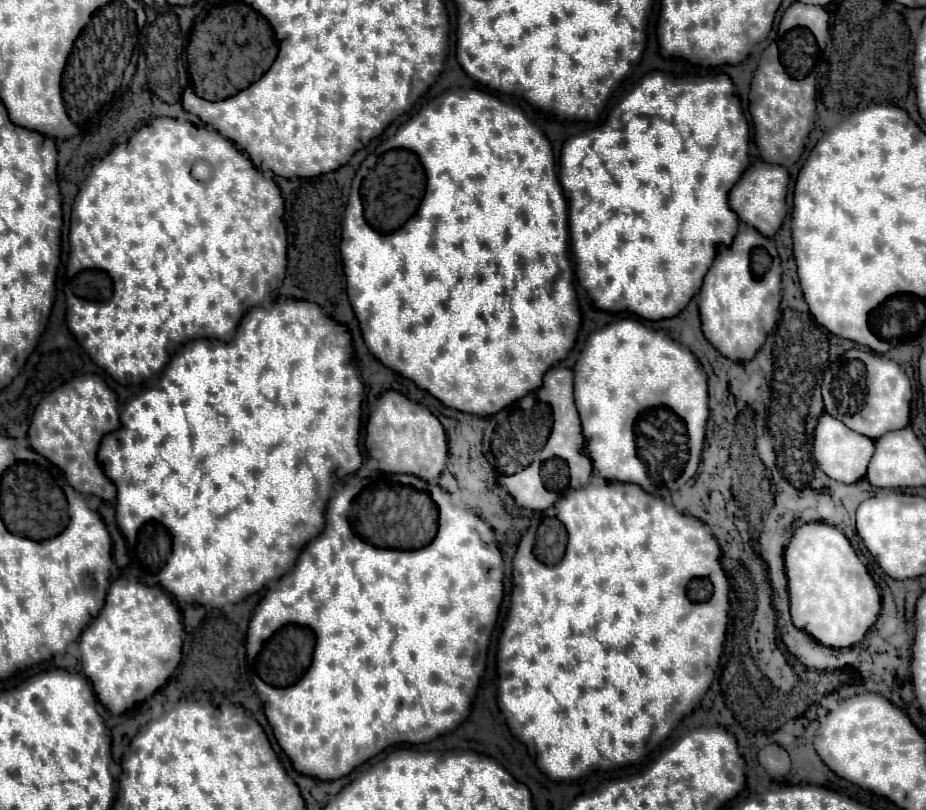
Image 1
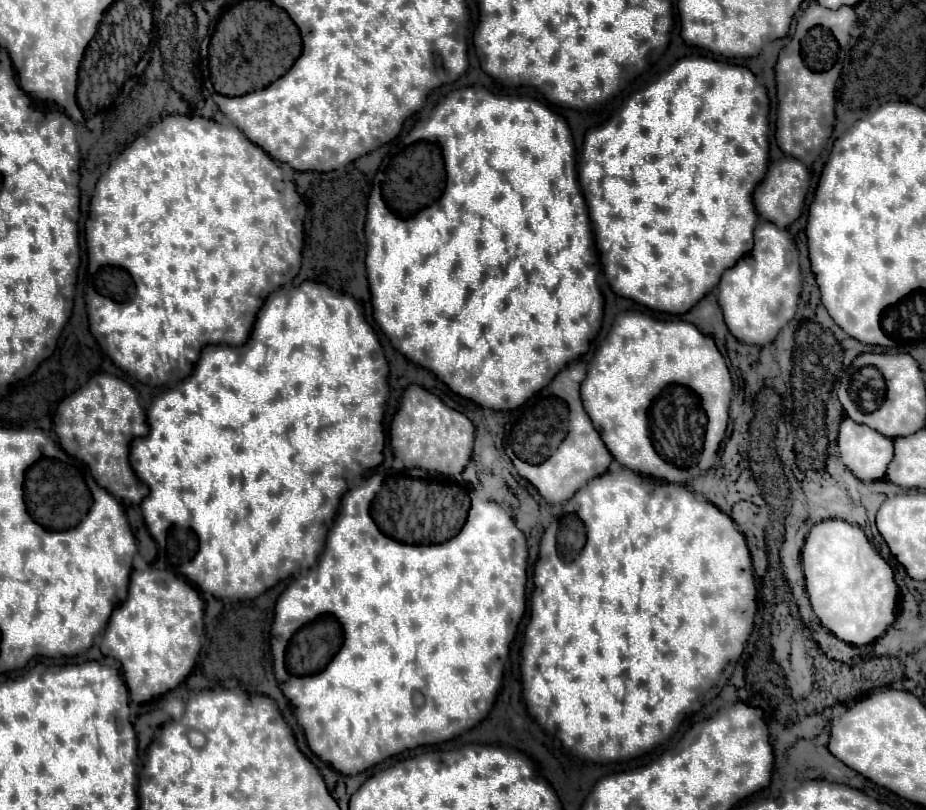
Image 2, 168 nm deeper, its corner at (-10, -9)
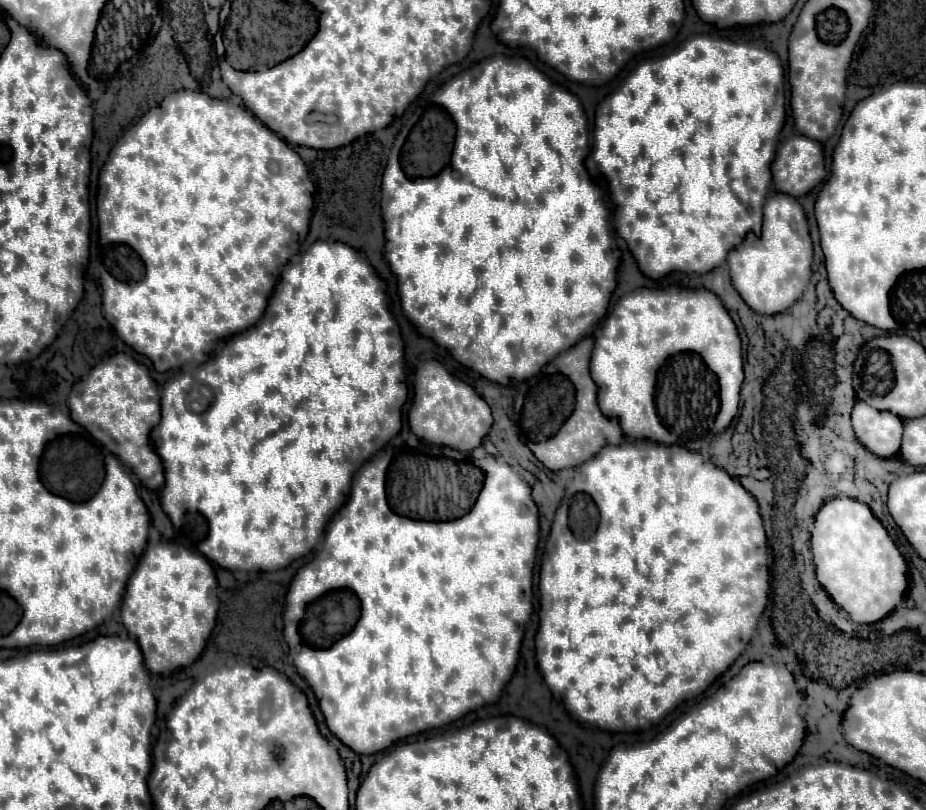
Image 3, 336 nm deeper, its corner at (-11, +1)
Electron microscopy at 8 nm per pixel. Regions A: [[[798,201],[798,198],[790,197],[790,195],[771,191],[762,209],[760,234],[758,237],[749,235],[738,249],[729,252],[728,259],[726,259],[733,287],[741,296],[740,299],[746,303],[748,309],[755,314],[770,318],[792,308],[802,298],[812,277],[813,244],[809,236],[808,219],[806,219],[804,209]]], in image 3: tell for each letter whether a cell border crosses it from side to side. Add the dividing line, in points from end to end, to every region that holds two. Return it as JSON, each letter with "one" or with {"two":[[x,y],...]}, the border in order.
{"A":"one"}

